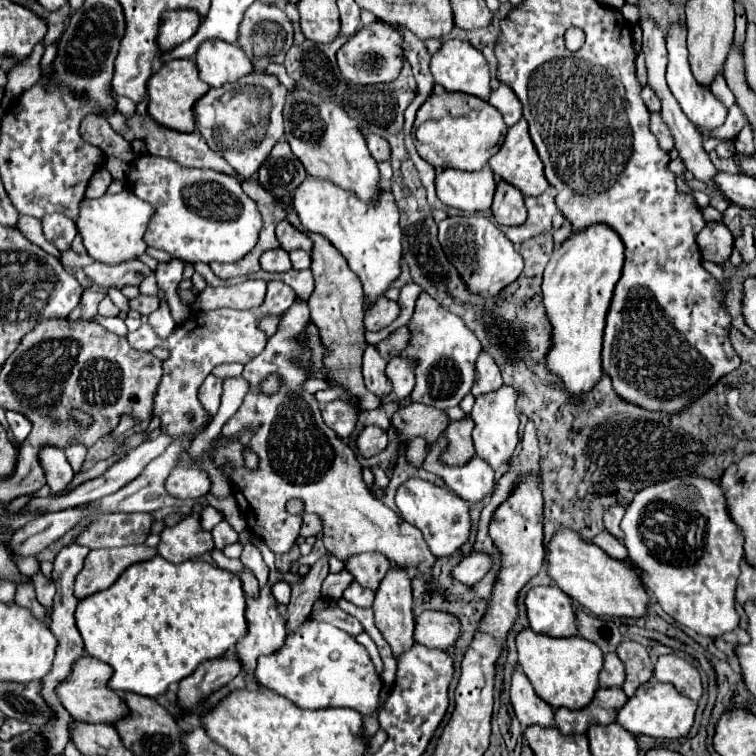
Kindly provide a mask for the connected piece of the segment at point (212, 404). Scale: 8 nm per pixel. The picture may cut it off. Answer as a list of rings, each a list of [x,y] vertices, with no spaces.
[[[208,376],[200,390],[198,390],[198,398],[200,398],[200,404],[204,404],[204,410],[208,412],[208,422],[216,416],[218,412],[218,406],[220,406],[220,394],[222,394],[222,380],[216,378],[216,376]]]

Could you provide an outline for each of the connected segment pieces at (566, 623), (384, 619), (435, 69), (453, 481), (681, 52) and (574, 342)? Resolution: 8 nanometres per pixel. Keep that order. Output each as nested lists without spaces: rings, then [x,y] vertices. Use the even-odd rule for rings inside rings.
[[[536,586],[528,590],[524,606],[534,632],[554,638],[578,634],[572,600],[558,586]]]
[[[392,566],[392,570],[386,574],[386,578],[382,580],[382,584],[376,592],[376,600],[374,600],[372,610],[374,610],[376,628],[382,632],[384,640],[390,644],[394,658],[400,658],[400,654],[404,654],[404,650],[410,650],[414,644],[414,638],[412,638],[412,632],[414,632],[412,586],[410,586],[410,574],[406,570]]]
[[[446,40],[442,44],[442,48],[436,54],[432,54],[430,72],[432,72],[434,80],[436,80],[436,84],[444,86],[446,90],[462,90],[462,92],[480,96],[482,100],[488,100],[488,96],[490,96],[490,70],[488,70],[488,62],[486,62],[484,54],[480,54],[480,50],[476,50],[470,42]]]
[[[440,436],[424,460],[424,470],[438,474],[446,482],[446,486],[466,502],[480,502],[486,496],[490,496],[492,490],[496,488],[494,470],[476,456],[460,468],[444,466],[438,460],[438,456],[444,448],[446,448],[446,440],[444,440],[444,436]]]
[[[674,24],[668,30],[666,36],[666,48],[668,48],[668,72],[666,72],[666,82],[674,94],[674,98],[678,100],[680,108],[684,110],[684,114],[688,116],[688,120],[696,126],[696,130],[700,132],[712,132],[714,128],[720,128],[724,124],[726,118],[726,108],[712,96],[712,92],[708,88],[702,88],[692,72],[690,72],[690,64],[688,64],[688,50],[686,50],[686,28]]]
[[[596,224],[584,232],[572,234],[560,244],[544,270],[542,296],[546,318],[552,326],[552,346],[546,354],[546,370],[556,376],[574,404],[584,400],[604,374],[600,364],[602,332],[614,286],[622,274],[622,262],[624,246],[620,236],[612,228]]]

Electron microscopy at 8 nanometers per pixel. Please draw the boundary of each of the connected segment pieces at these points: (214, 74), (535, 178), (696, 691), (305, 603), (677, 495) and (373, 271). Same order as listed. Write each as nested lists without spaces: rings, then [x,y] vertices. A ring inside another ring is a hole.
[[[212,40],[204,42],[194,54],[200,78],[210,86],[222,86],[226,82],[236,82],[238,78],[254,72],[254,66],[246,58],[240,46]]]
[[[524,118],[508,128],[504,144],[488,164],[494,174],[516,186],[524,196],[538,196],[548,188],[540,156],[528,138],[528,124]]]
[[[660,656],[654,666],[654,678],[660,682],[670,682],[676,690],[692,700],[702,696],[702,680],[698,670],[678,656]]]
[[[332,554],[322,556],[312,570],[304,576],[304,580],[292,584],[292,598],[288,604],[288,612],[286,612],[286,634],[292,636],[300,624],[308,618],[314,602],[322,596],[320,594],[320,584],[322,580],[328,576],[328,560],[332,558]]]
[[[682,476],[652,484],[634,496],[620,526],[626,534],[624,542],[628,548],[628,558],[644,570],[644,586],[654,592],[666,614],[712,640],[738,628],[740,616],[736,614],[734,592],[740,576],[740,560],[744,558],[744,538],[726,512],[724,494],[718,482],[702,476]]]
[[[308,176],[294,192],[294,208],[306,230],[328,238],[332,246],[348,258],[350,268],[362,282],[366,310],[398,280],[402,264],[402,230],[398,226],[398,208],[390,190],[380,194],[378,204],[366,204],[332,182]]]

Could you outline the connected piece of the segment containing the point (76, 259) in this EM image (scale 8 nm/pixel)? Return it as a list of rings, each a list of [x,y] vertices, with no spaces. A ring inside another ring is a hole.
[[[68,248],[60,254],[60,262],[64,268],[82,268],[86,264],[92,264],[94,258],[88,254],[76,254],[72,248]]]

